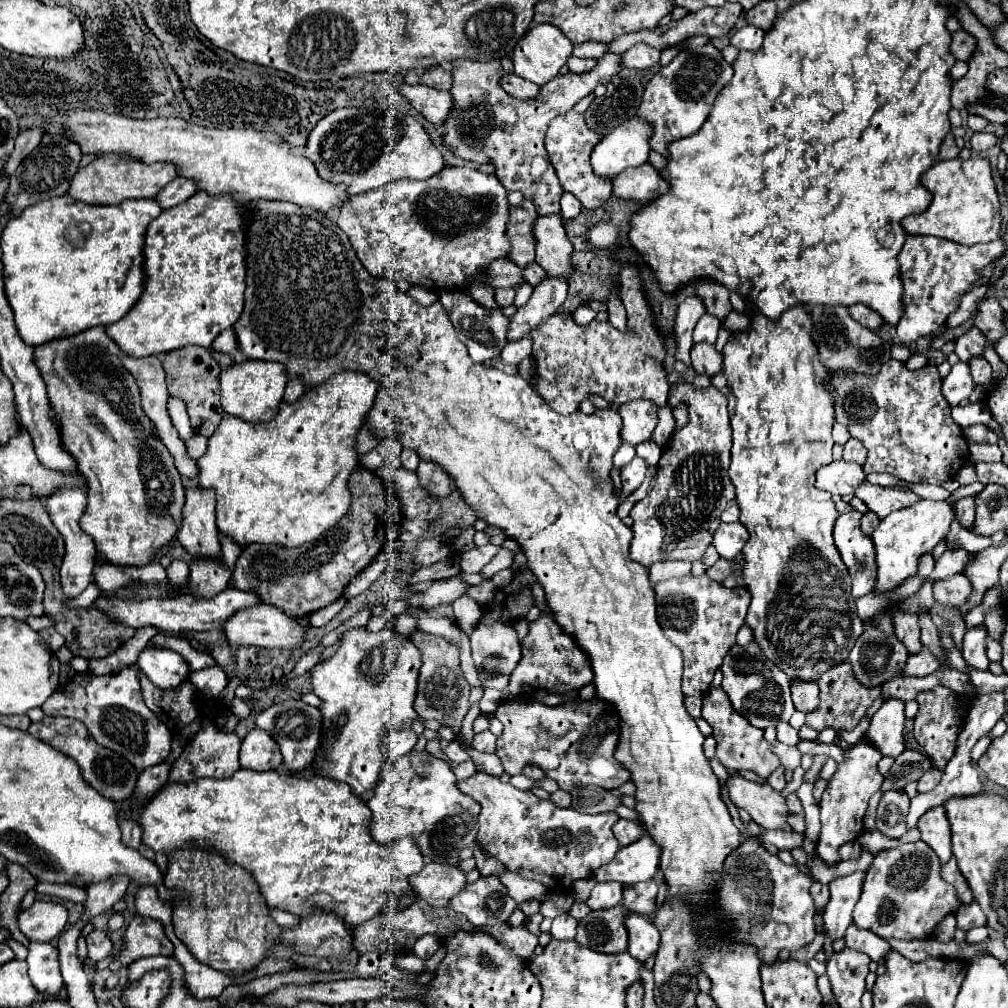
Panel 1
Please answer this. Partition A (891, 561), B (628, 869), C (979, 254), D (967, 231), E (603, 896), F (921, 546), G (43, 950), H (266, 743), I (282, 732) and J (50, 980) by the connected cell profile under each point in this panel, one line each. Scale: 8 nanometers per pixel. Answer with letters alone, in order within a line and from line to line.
A F
B
C
D
E
G J
H
I

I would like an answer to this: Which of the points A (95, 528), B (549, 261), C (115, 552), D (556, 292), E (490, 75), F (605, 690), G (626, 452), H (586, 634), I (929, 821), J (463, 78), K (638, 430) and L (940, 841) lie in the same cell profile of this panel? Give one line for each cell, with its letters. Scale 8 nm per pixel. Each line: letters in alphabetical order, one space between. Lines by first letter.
A C
B
D
E J
F H
G
I L
K

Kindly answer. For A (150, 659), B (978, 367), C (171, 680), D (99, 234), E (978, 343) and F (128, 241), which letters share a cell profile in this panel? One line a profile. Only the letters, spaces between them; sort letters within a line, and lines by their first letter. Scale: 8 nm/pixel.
A C
B
D F
E

